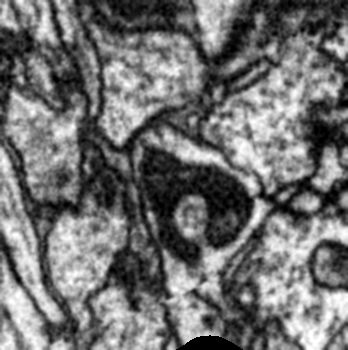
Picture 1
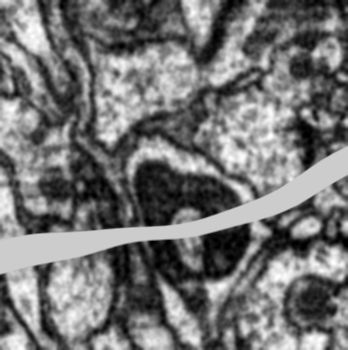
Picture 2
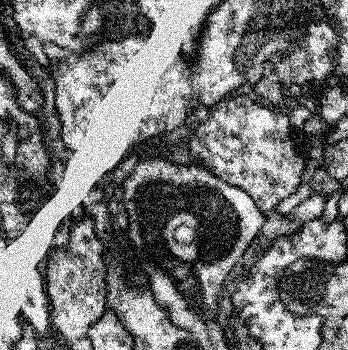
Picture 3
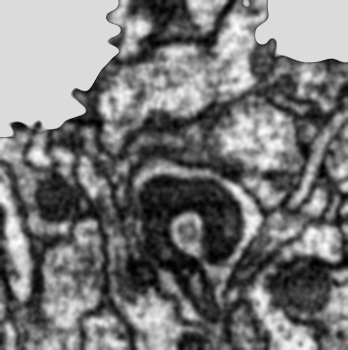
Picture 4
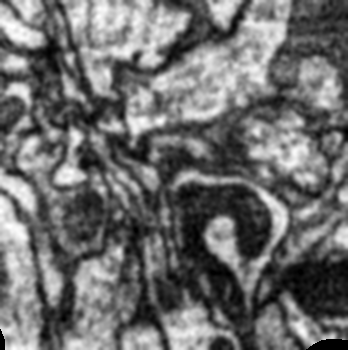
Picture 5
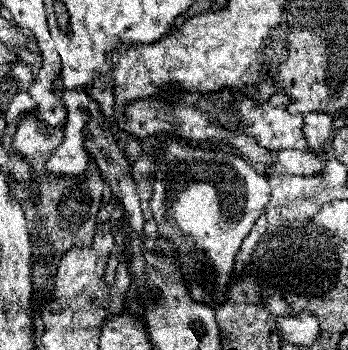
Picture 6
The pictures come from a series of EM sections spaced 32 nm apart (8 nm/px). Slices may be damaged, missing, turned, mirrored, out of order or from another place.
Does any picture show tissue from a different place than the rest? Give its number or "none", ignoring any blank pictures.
none

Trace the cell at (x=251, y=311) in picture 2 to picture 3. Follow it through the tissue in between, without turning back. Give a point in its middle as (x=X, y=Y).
(x=288, y=340)

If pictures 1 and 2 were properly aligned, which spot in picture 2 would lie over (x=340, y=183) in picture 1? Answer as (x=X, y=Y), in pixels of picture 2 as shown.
(x=338, y=210)

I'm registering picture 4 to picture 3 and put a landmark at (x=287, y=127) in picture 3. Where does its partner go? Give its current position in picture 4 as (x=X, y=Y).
(x=297, y=123)

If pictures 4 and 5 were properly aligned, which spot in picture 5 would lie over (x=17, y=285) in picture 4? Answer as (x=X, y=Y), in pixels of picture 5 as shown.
(x=51, y=296)

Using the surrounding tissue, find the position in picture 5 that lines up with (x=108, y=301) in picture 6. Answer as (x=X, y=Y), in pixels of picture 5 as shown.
(x=122, y=312)

